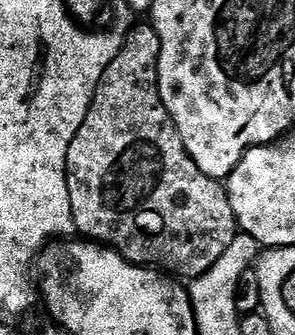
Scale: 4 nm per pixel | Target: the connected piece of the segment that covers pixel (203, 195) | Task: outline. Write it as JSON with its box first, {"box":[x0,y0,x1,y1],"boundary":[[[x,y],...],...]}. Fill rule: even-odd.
{"box":[68,25,238,281],"boundary":[[[150,25],[133,26],[124,37],[124,44],[118,53],[118,57],[114,57],[114,61],[110,61],[106,73],[102,73],[102,81],[94,93],[92,104],[86,113],[86,121],[82,121],[82,129],[78,129],[74,141],[70,141],[70,149],[68,150],[70,209],[72,210],[72,222],[75,230],[85,240],[107,245],[118,252],[126,261],[137,263],[140,267],[153,268],[180,281],[191,281],[209,271],[214,265],[214,261],[218,261],[218,257],[222,257],[222,253],[226,253],[230,241],[234,241],[234,237],[238,234],[238,224],[234,217],[234,209],[230,205],[227,186],[221,180],[212,179],[206,173],[202,173],[202,169],[198,169],[198,165],[194,165],[190,153],[186,153],[186,145],[182,145],[182,137],[178,133],[166,105],[162,105],[160,86],[158,85],[159,60],[160,42],[156,30]]]}

